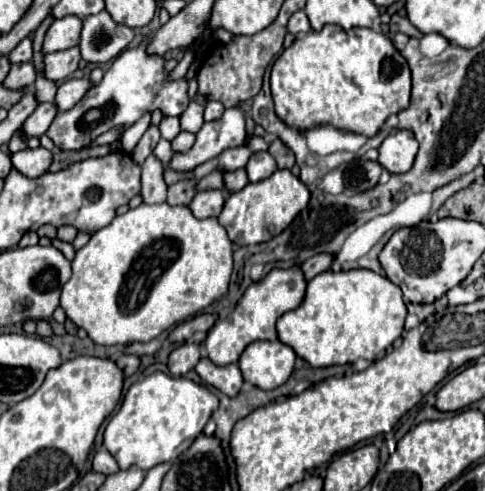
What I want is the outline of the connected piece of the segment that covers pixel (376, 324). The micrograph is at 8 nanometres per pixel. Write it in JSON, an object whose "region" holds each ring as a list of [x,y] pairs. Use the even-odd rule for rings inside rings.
{"region":[[[363,268],[349,272],[327,270],[309,282],[301,306],[277,320],[277,334],[311,368],[353,364],[359,358],[373,362],[381,350],[387,350],[401,336],[405,316],[401,288],[389,278]]]}

